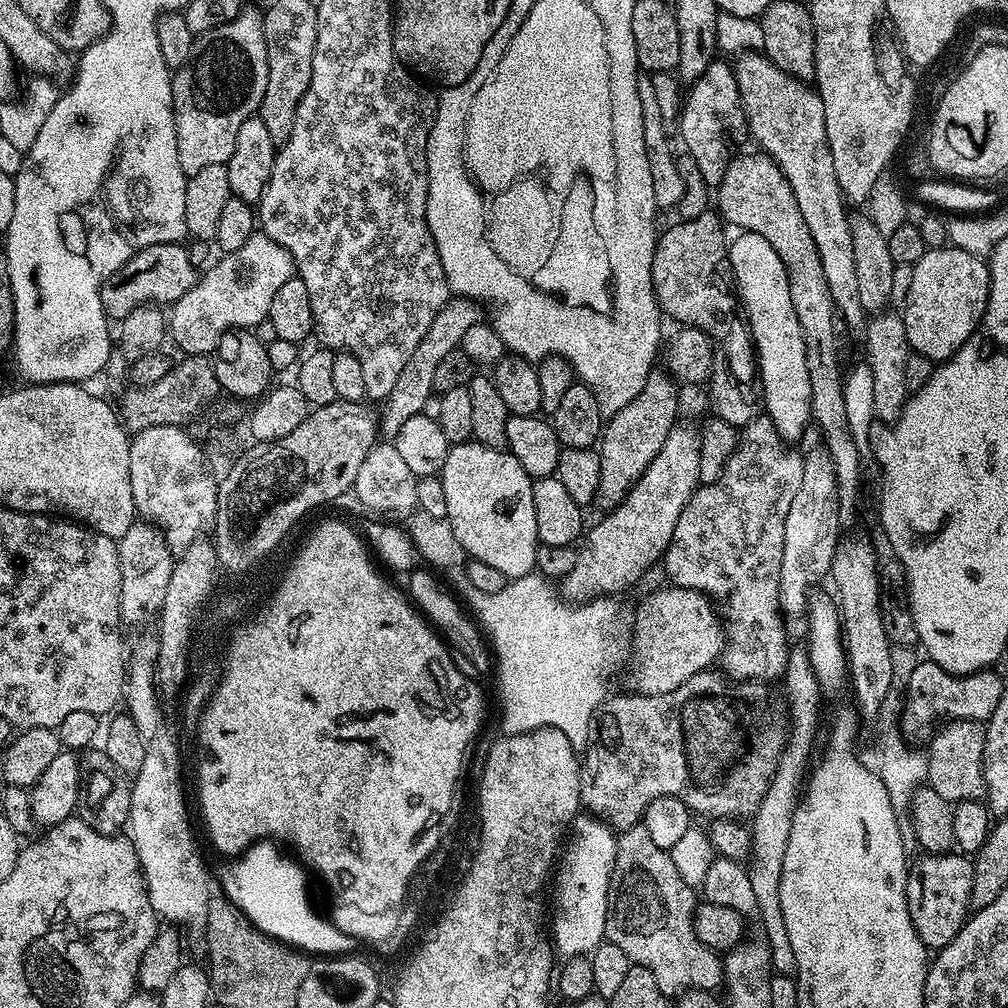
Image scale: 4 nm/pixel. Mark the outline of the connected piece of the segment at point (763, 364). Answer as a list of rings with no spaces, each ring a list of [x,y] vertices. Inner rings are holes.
[[[741,231],[737,240],[733,239],[728,245],[727,267],[734,281],[734,292],[742,305],[743,315],[749,332],[758,365],[758,384],[762,389],[762,408],[774,422],[778,434],[784,441],[793,442],[804,431],[812,420],[812,395],[810,394],[810,373],[806,370],[806,342],[802,342],[802,326],[798,326],[798,314],[794,314],[794,302],[790,302],[790,282],[788,272],[784,269],[782,258],[762,238],[753,232]]]

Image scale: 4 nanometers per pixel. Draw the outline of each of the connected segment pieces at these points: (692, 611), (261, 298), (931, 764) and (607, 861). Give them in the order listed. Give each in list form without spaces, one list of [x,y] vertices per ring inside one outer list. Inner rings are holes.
[[[667,586],[668,588],[660,588],[657,592],[652,592],[640,605],[636,608],[636,625],[632,628],[632,684],[637,693],[642,696],[650,694],[670,694],[670,690],[678,690],[678,686],[682,686],[682,682],[686,682],[686,678],[694,678],[694,674],[711,669],[713,665],[719,661],[726,643],[726,628],[722,623],[722,616],[715,612],[713,601],[704,593],[698,590],[690,590],[689,588],[677,588],[675,586]]]
[[[257,234],[238,250],[219,257],[221,260],[201,275],[196,285],[171,305],[167,317],[170,340],[190,356],[208,356],[215,353],[224,332],[233,329],[255,329],[258,322],[268,318],[274,293],[293,279],[292,256],[269,236]]]
[[[948,720],[940,733],[926,747],[928,758],[927,787],[949,802],[978,800],[984,791],[984,730],[985,725],[971,720]],[[945,727],[945,728],[944,728]],[[944,728],[944,729],[943,729]]]
[[[581,819],[575,825],[576,837],[569,848],[567,845],[563,849],[554,872],[556,913],[550,916],[550,939],[564,958],[588,956],[605,939],[608,884],[612,881],[617,833],[603,819],[588,819],[592,820]]]

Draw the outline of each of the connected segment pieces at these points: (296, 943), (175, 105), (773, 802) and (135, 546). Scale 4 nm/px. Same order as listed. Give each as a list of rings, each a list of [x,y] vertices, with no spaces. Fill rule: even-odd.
[[[263,842],[251,844],[246,851],[239,856],[224,862],[218,872],[218,888],[223,895],[227,896],[234,906],[238,906],[250,918],[255,928],[260,928],[267,936],[273,936],[275,940],[283,940],[285,944],[305,953],[320,952],[316,954],[348,954],[353,951],[354,941],[351,936],[345,934],[342,929],[337,928],[333,921],[321,916],[312,916],[308,908],[313,903],[306,898],[307,886],[304,884],[306,872],[296,872],[292,864],[288,864],[288,858],[280,860],[272,848],[267,848]]]
[[[245,10],[230,22],[199,33],[192,42],[192,58],[175,69],[172,78],[172,109],[178,134],[178,162],[184,175],[198,174],[205,166],[227,164],[234,154],[238,126],[257,115],[266,94],[264,18],[259,11]]]
[[[793,647],[789,651],[786,670],[782,677],[783,684],[788,690],[788,696],[786,695],[788,737],[782,750],[782,758],[778,758],[778,770],[774,770],[774,778],[755,816],[750,820],[752,850],[747,869],[750,887],[754,890],[758,917],[760,916],[761,922],[764,923],[762,936],[768,941],[768,949],[772,951],[772,967],[779,975],[781,972],[782,975],[791,977],[796,971],[796,963],[790,938],[786,935],[786,922],[782,922],[782,902],[778,902],[778,882],[782,874],[782,858],[786,858],[786,842],[790,842],[790,826],[798,807],[798,795],[801,793],[802,781],[810,766],[808,758],[816,744],[816,727],[820,724],[822,685],[812,669],[812,659],[808,656],[807,647]]]
[[[137,522],[122,534],[116,545],[118,566],[122,570],[120,587],[120,618],[125,625],[140,628],[160,615],[160,607],[166,598],[166,586],[170,586],[170,574],[174,553],[168,547],[166,538],[154,524]]]

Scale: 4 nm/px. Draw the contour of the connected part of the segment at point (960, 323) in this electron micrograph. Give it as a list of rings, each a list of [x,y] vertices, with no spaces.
[[[928,248],[912,265],[910,294],[902,305],[906,338],[912,352],[934,362],[950,359],[980,326],[988,305],[988,264],[961,248]]]

